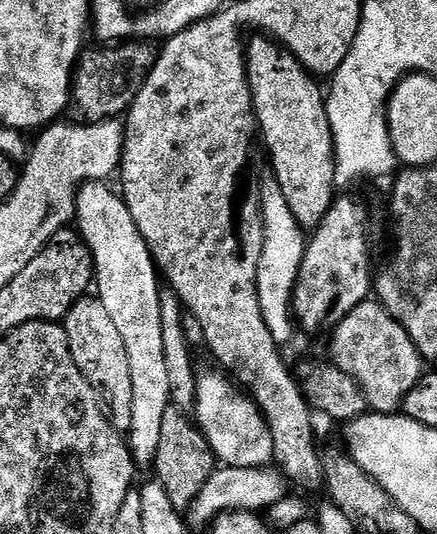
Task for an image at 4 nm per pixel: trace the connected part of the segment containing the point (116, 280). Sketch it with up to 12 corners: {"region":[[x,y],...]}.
{"region":[[81,185],[77,231],[129,354],[136,465],[172,407],[161,276],[127,201]]}

